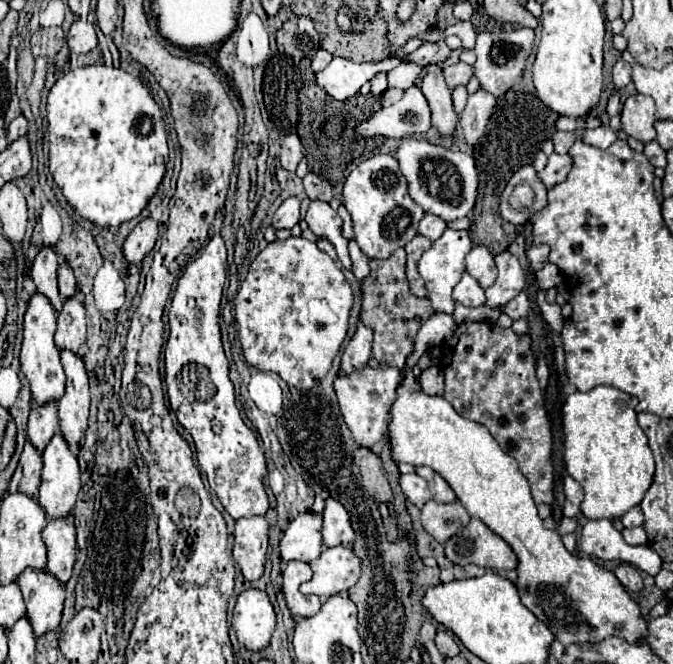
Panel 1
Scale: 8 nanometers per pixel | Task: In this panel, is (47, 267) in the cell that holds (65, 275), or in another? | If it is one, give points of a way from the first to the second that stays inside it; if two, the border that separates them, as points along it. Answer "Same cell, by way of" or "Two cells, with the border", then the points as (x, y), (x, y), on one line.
Two cells, with the border (61, 259), (57, 271), (57, 279), (58, 290), (63, 301)

